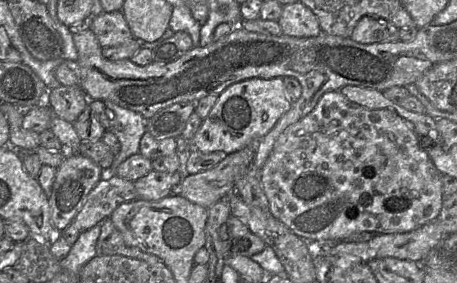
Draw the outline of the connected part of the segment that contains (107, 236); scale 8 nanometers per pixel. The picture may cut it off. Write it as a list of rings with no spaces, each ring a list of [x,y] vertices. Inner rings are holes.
[[[106,218],[101,222],[101,232],[96,244],[96,255],[122,255],[149,264],[160,263],[161,261],[157,256],[127,245],[122,234],[117,230],[110,218]]]

